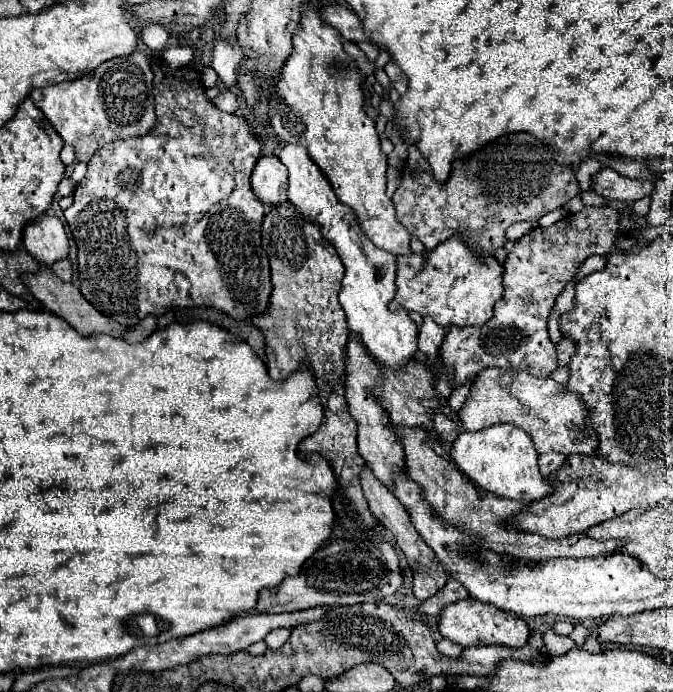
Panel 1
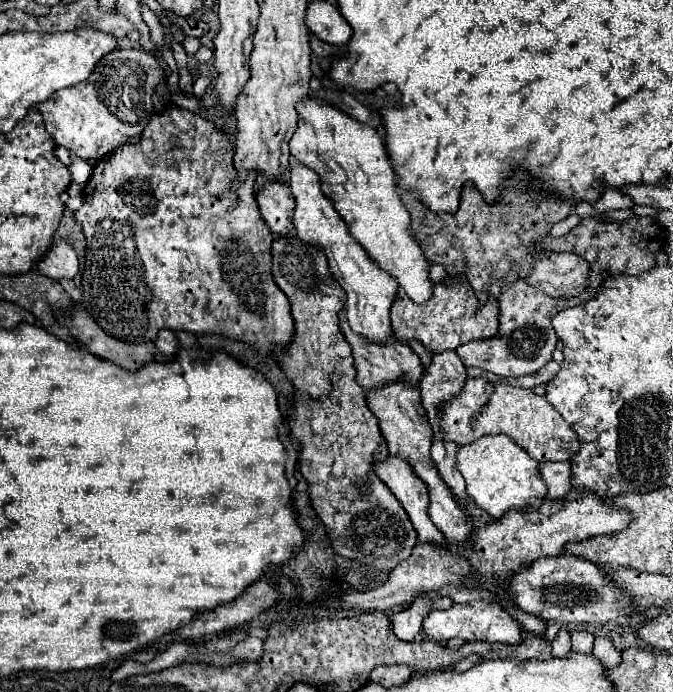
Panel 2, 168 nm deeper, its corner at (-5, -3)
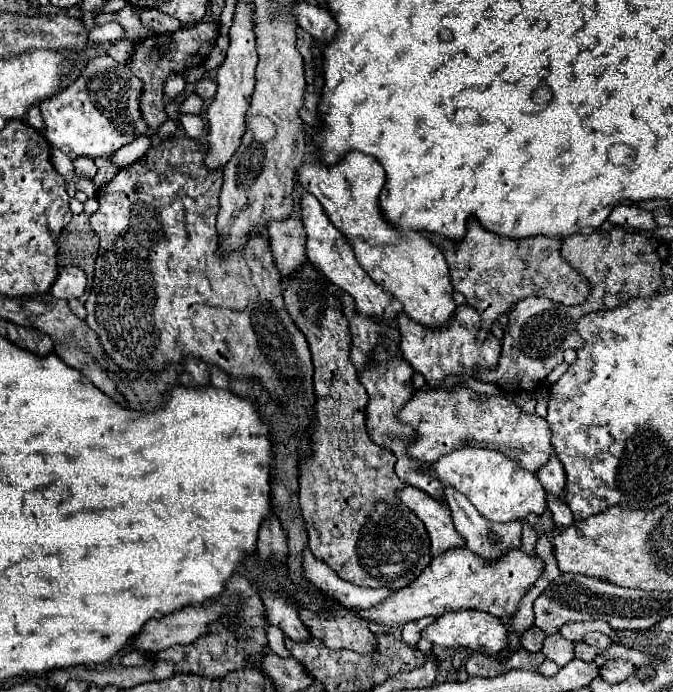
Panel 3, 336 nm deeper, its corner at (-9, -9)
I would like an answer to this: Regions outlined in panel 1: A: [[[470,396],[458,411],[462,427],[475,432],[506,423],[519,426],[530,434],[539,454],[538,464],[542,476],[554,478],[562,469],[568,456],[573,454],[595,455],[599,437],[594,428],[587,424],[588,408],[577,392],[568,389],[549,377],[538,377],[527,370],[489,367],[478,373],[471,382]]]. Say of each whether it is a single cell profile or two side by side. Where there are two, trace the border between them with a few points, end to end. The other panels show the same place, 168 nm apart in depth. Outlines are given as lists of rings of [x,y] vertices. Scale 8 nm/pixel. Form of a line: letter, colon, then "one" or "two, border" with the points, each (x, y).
A: two, border (539, 455), (552, 450), (554, 452), (561, 452), (566, 457)

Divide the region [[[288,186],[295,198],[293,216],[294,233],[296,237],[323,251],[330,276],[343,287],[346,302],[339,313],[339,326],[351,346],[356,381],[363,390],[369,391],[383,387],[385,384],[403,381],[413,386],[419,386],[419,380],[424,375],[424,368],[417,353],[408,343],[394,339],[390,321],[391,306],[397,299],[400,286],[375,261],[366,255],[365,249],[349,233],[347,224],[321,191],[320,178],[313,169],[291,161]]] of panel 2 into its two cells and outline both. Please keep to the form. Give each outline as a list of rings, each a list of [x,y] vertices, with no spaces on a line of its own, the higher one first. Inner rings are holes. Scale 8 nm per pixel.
[[[291,161],[289,169],[291,174],[288,186],[296,203],[293,216],[294,233],[299,240],[323,251],[330,276],[343,287],[346,293],[344,309],[349,326],[355,333],[367,337],[369,341],[382,343],[389,338],[394,338],[390,310],[400,288],[397,281],[376,265],[375,261],[366,255],[365,249],[349,233],[347,224],[344,224],[330,199],[323,195],[319,175],[313,169],[308,169],[305,165],[294,161]]]
[[[344,308],[339,313],[339,326],[346,341],[351,346],[356,369],[356,381],[363,387],[363,390],[377,389],[385,384],[395,383],[395,381],[419,386],[419,380],[423,377],[425,369],[417,353],[409,347],[408,343],[397,341],[394,338],[389,338],[382,343],[369,341],[367,337],[363,337],[351,329]]]

